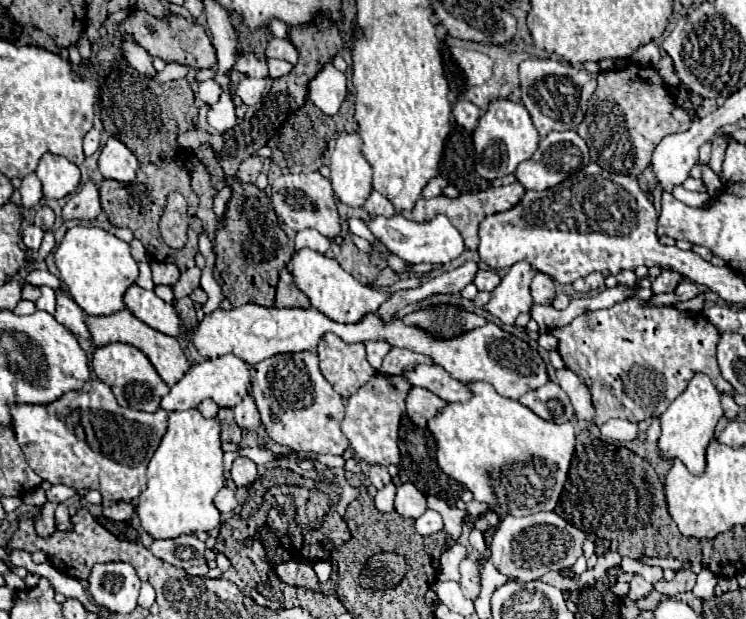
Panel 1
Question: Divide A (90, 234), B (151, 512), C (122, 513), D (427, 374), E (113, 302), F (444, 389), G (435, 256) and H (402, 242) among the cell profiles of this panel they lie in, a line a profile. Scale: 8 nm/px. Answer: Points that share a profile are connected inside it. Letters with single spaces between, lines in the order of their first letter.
A E
B
C
D F
G H

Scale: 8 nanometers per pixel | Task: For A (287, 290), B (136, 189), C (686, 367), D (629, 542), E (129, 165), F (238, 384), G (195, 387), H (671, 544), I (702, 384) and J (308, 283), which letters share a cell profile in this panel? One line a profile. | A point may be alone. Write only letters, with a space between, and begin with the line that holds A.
A
B
C
D H
E
F G
I
J

